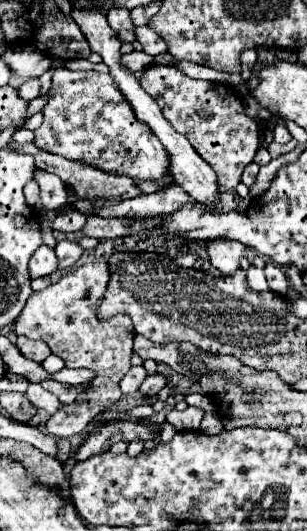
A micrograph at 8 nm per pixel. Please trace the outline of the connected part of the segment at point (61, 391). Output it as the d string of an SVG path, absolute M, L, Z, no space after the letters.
M49 379L41 382L41 385L49 392L55 394L63 404L70 404L76 400L77 395L84 390L81 385L77 385L73 388L67 388L63 383L57 382L53 379Z

